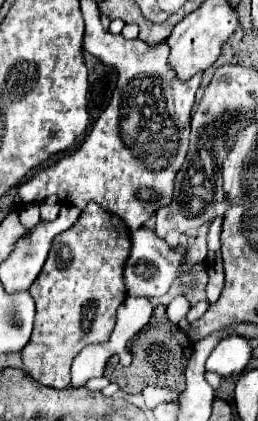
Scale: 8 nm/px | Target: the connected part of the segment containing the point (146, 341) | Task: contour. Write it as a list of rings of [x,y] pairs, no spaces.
[[[157,306],[153,310],[151,322],[131,340],[131,354],[133,362],[131,366],[123,368],[119,362],[109,364],[109,370],[105,372],[113,382],[119,384],[121,390],[129,394],[139,394],[145,386],[167,386],[167,388],[185,388],[185,368],[189,362],[189,356],[193,352],[193,342],[187,334],[183,334],[171,320],[167,320],[165,306]]]

